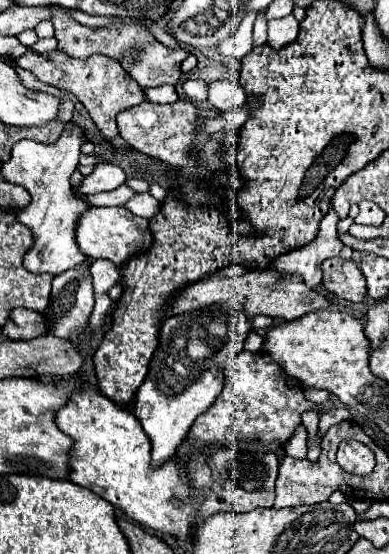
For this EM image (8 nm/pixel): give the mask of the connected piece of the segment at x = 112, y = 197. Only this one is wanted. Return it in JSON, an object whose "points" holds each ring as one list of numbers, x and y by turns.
{"points":[[121,185,113,191,107,191,107,193,95,193,95,195,83,195,83,193,75,193,77,199,83,199,85,203,89,205,125,205,131,197,135,195,133,189,129,189,127,185]]}

